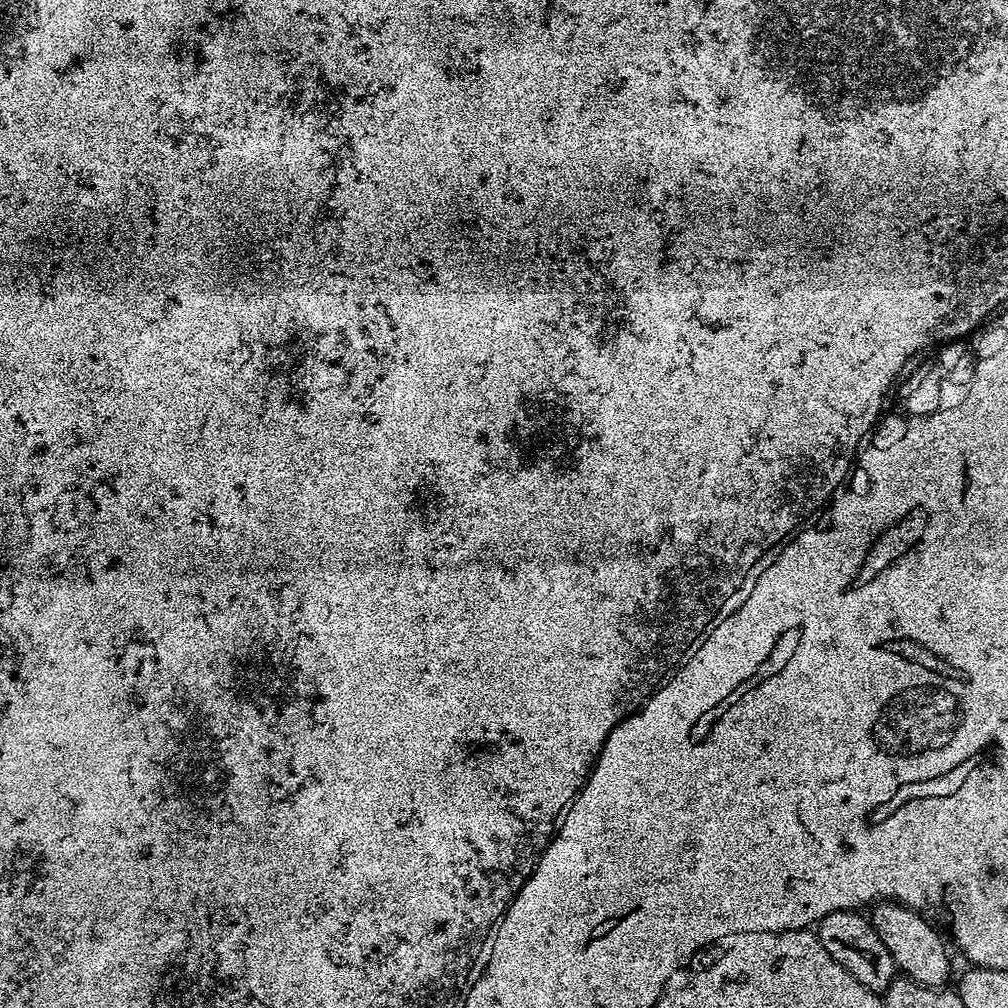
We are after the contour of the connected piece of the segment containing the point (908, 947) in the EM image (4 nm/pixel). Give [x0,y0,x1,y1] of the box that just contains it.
[870,902,952,988]

